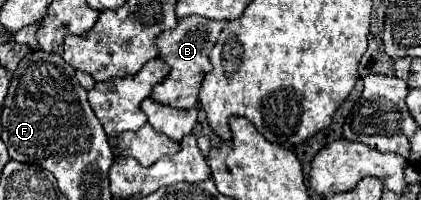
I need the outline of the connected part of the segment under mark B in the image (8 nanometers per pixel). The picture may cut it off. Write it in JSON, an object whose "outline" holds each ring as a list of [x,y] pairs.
{"outline":[[[184,17],[180,19],[176,29],[164,31],[156,37],[156,45],[160,49],[160,59],[166,61],[172,71],[170,75],[154,87],[152,99],[170,105],[170,107],[182,107],[182,109],[190,109],[196,107],[198,103],[198,89],[204,81],[204,77],[210,73],[212,65],[208,59],[208,53],[212,51],[212,47],[216,45],[218,35],[222,33],[222,29],[226,27],[228,21],[212,21],[212,19],[204,19],[204,17]]]}

